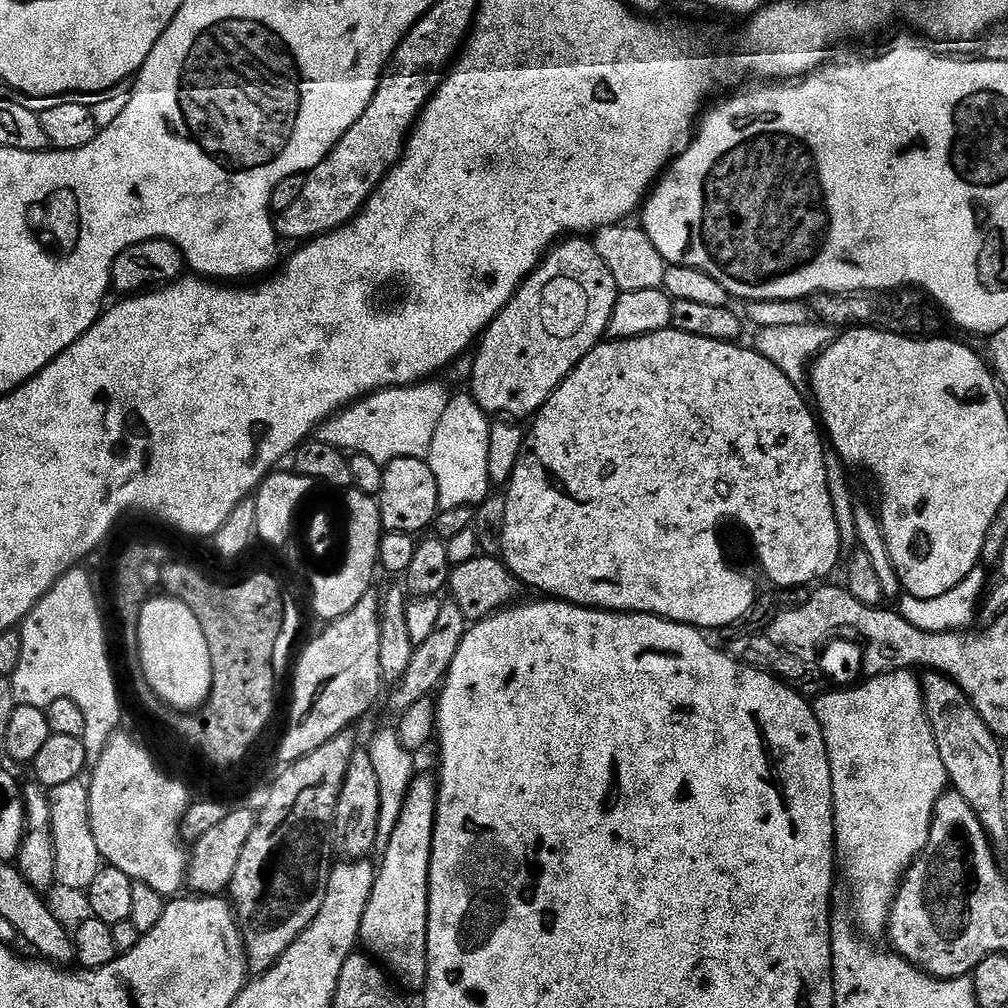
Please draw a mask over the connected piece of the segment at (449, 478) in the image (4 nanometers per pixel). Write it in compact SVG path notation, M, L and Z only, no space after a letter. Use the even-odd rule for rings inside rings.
M464 393L449 399L446 413L438 422L426 457L431 473L438 482L441 511L460 507L477 507L490 494L489 478L489 430L491 423L487 413L477 407L475 400Z

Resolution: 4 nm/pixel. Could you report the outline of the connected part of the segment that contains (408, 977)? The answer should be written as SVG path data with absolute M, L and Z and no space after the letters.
M420 774L413 779L406 794L406 802L402 806L402 818L398 818L398 826L394 826L390 842L382 849L381 856L384 857L380 864L378 863L374 890L370 894L370 902L366 902L366 914L362 914L359 943L368 947L367 955L379 964L389 977L395 978L398 984L400 979L399 987L405 993L423 993L428 985L428 875L436 821L437 787L437 781L433 777L431 780L430 777Z

